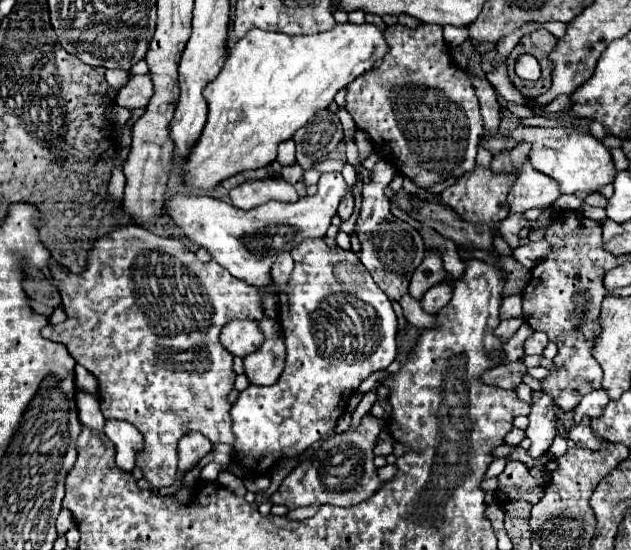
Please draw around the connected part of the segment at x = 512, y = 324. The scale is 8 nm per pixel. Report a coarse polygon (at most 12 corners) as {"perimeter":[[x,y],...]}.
{"perimeter":[[506,318],[496,332],[506,342],[522,324],[524,318]]}

